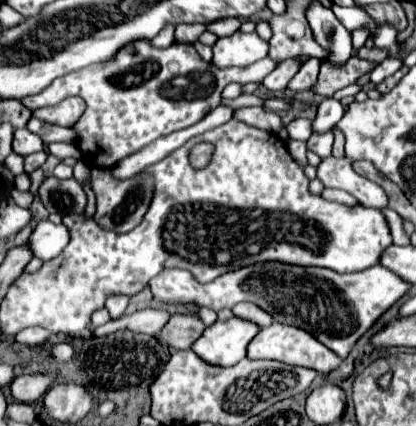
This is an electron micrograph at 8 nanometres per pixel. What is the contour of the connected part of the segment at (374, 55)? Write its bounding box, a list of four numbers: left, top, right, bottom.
[357,47,387,63]

